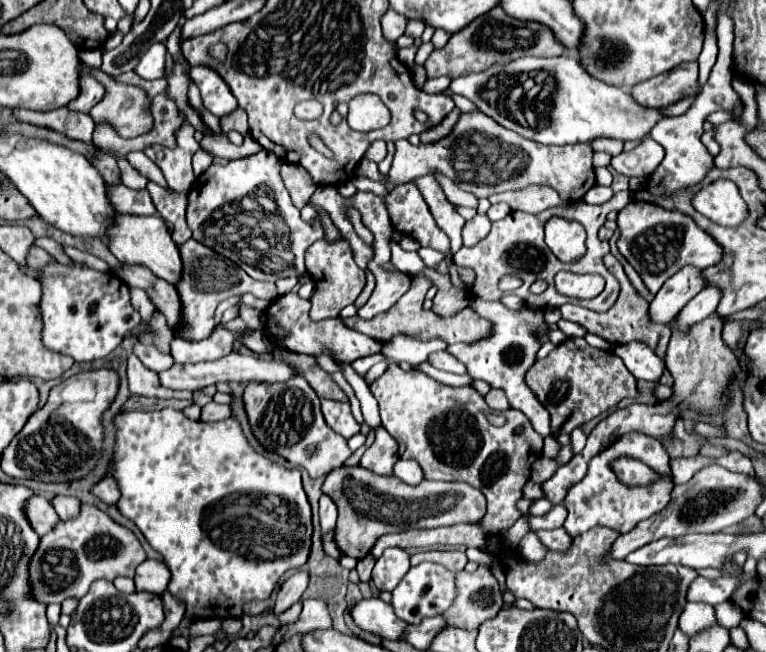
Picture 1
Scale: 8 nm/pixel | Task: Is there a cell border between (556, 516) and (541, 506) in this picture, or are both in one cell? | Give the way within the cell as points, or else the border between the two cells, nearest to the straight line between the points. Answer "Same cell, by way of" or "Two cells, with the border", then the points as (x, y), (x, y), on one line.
Two cells, with the border (528, 515), (532, 517), (546, 515), (549, 511), (551, 511), (553, 506)

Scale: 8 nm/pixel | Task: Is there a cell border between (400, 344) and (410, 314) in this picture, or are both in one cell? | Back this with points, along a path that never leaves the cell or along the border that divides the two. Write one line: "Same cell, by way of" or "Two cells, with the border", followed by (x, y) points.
Two cells, with the border (382, 344), (388, 343), (395, 335), (400, 334), (413, 335), (413, 337), (418, 337), (422, 340), (441, 338), (448, 344)

